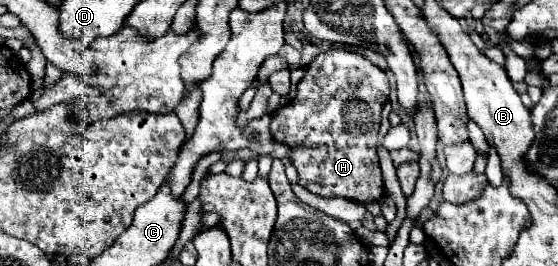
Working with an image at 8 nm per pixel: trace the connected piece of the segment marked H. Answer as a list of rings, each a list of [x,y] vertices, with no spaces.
[[[332,47],[314,57],[298,83],[296,99],[290,105],[280,107],[272,115],[270,123],[274,139],[294,149],[290,159],[298,171],[298,183],[302,187],[322,197],[342,197],[356,203],[382,199],[384,181],[378,165],[376,141],[380,131],[380,113],[388,99],[388,93],[390,87],[386,73],[358,51],[352,51],[348,47]]]

